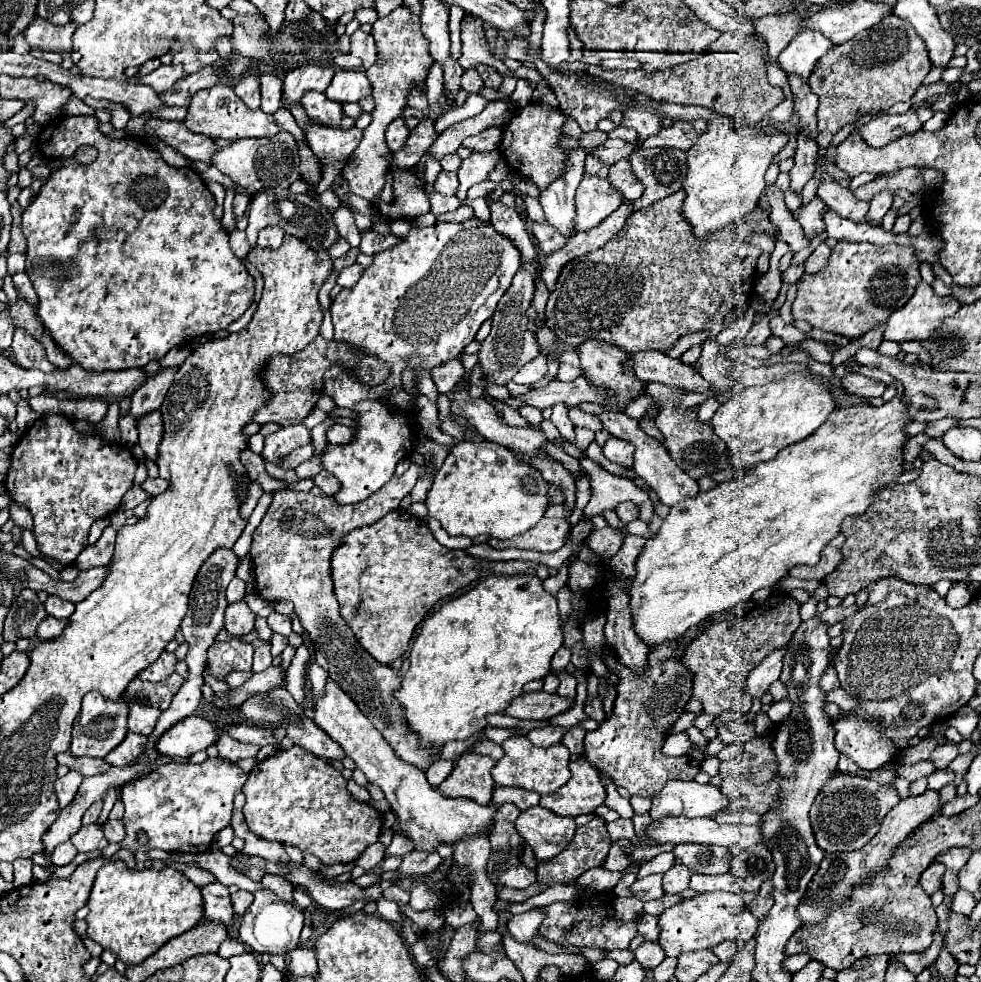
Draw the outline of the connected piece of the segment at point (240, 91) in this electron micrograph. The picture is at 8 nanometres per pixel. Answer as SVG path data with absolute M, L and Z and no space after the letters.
M247 75L245 79L241 79L241 83L235 85L235 93L237 93L237 97L239 97L247 107L257 109L257 107L259 107L259 99L261 99L259 87L261 87L259 77Z

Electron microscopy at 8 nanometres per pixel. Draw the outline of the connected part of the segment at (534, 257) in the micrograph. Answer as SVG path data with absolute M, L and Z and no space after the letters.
M499 199L491 201L489 203L489 209L491 209L491 223L493 227L515 241L515 245L519 247L521 255L523 255L523 265L525 263L531 263L531 261L539 261L539 253L535 251L533 247L533 241L529 239L527 231L525 231L525 225L521 221L521 217L517 215L517 211L513 207L507 207L503 205Z

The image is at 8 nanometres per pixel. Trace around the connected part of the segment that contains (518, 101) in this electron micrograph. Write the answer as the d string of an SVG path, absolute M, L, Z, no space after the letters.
M519 79L519 81L517 81L517 89L515 89L513 95L511 95L511 101L513 101L517 107L525 107L525 105L529 105L529 101L531 101L531 93L533 93L533 89L531 89L529 81L527 81L527 79Z

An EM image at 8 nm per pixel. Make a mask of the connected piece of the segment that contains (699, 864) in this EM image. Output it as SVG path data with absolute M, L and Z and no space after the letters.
M675 845L673 853L683 859L683 865L691 873L719 875L729 871L729 849L713 845Z

